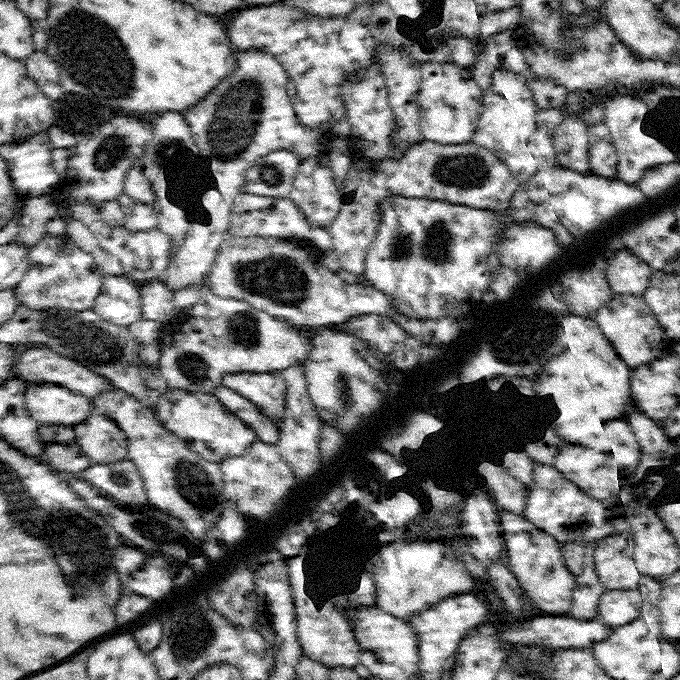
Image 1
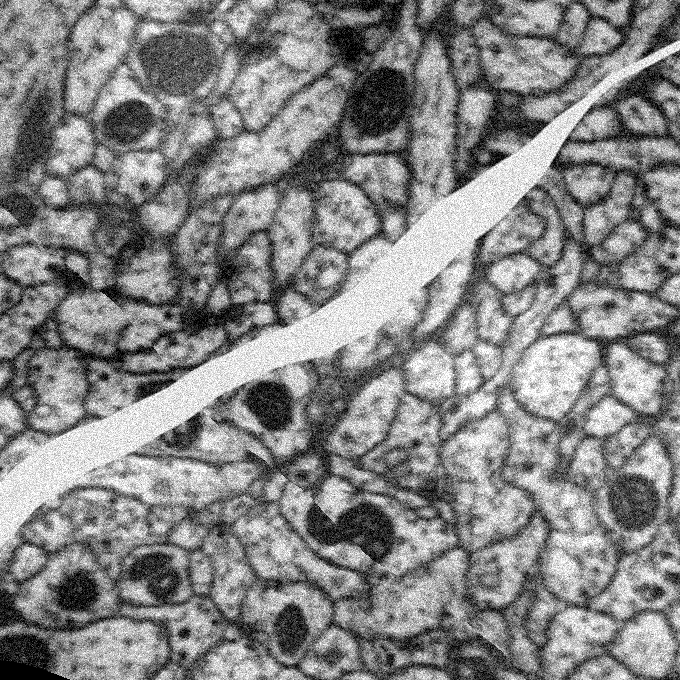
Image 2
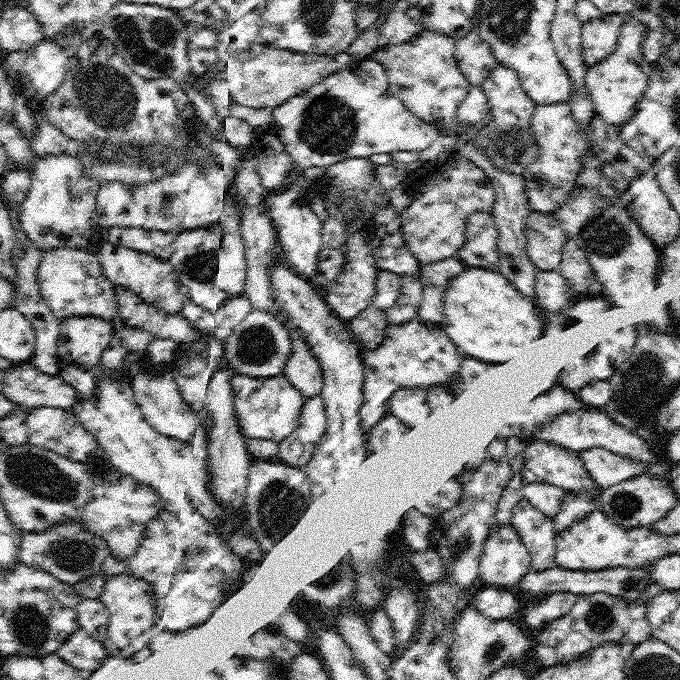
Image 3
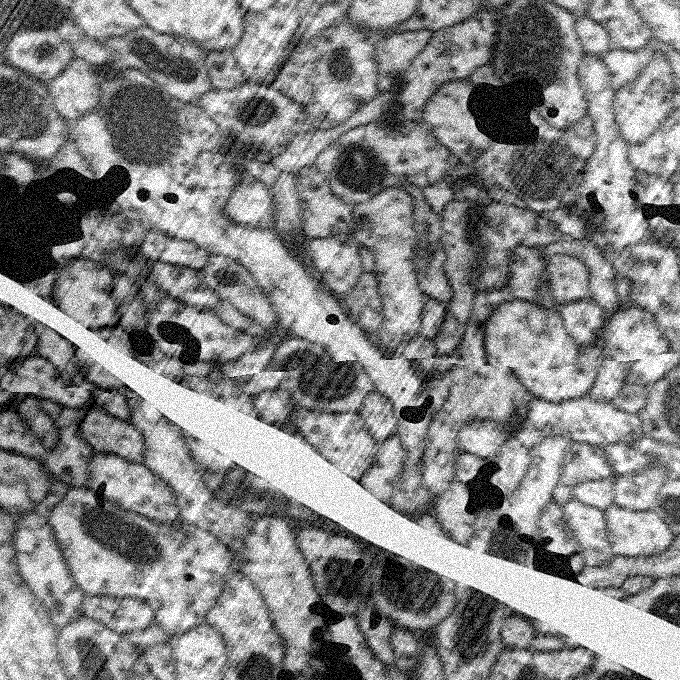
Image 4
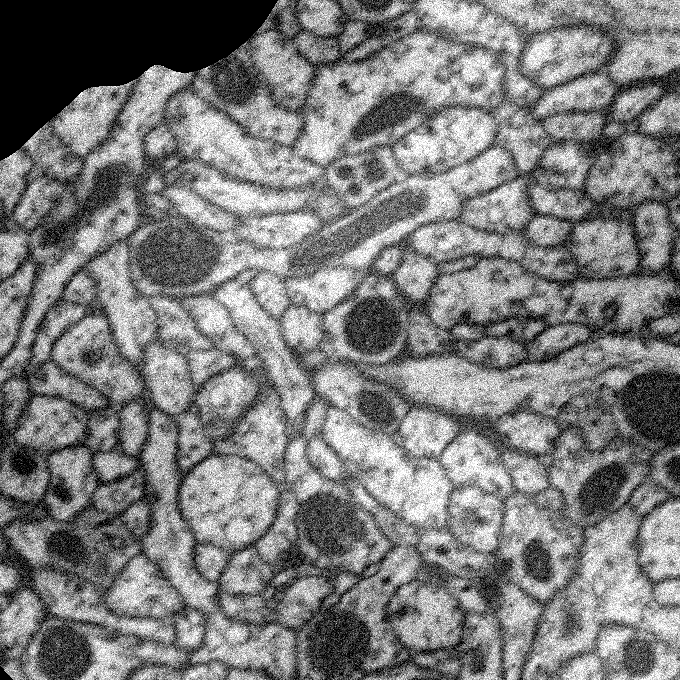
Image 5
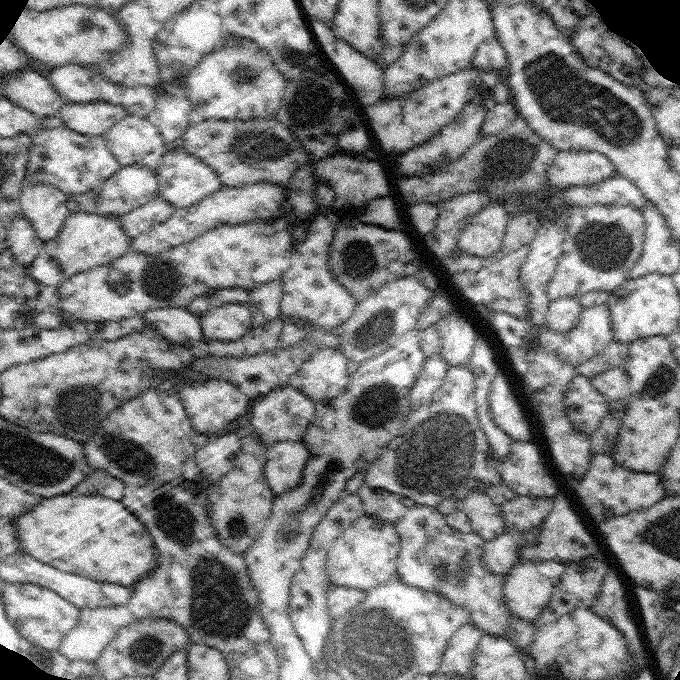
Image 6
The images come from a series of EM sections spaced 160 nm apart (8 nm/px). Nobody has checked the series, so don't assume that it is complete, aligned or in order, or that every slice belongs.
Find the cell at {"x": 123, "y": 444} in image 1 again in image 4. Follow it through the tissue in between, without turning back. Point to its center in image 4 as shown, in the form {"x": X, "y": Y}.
{"x": 33, "y": 378}

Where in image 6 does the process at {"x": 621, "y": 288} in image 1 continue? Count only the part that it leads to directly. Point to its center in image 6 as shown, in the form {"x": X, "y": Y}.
{"x": 531, "y": 470}

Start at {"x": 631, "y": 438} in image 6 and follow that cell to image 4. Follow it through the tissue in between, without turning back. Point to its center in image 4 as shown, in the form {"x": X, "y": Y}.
{"x": 636, "y": 492}

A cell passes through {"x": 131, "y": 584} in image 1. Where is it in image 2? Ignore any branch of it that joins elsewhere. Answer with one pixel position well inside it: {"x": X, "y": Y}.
{"x": 87, "y": 185}

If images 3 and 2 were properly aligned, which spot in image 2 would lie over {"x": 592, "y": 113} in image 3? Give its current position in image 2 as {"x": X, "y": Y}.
{"x": 619, "y": 614}

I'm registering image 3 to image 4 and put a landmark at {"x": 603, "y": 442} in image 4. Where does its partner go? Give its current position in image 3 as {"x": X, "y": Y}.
{"x": 558, "y": 442}

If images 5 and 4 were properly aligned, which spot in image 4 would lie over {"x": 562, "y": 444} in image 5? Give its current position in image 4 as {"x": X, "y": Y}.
{"x": 239, "y": 171}

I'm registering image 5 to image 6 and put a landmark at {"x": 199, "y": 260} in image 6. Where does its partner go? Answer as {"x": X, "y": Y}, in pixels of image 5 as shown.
{"x": 518, "y": 289}

